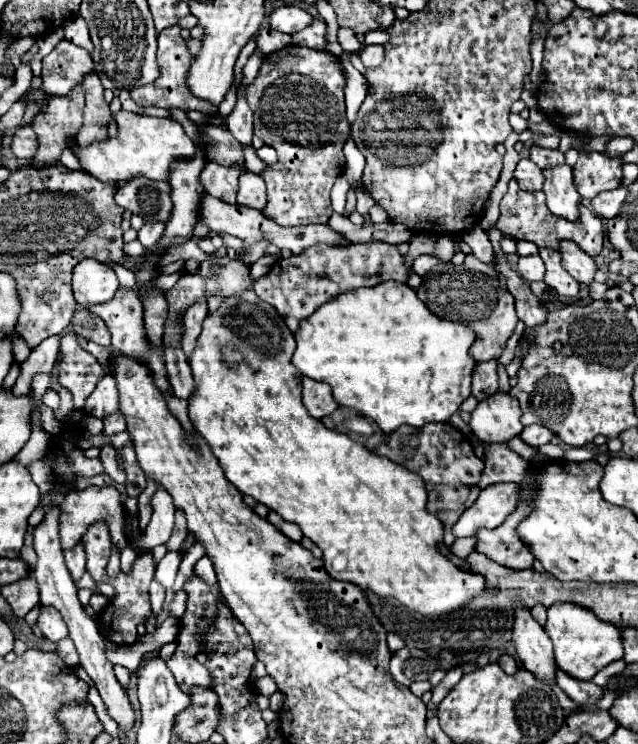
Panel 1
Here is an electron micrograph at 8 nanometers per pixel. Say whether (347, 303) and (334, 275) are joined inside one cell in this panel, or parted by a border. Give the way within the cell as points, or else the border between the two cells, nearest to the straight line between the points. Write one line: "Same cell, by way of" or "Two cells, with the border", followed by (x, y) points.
Two cells, with the border (319, 308), (322, 307), (322, 304), (327, 304), (330, 303), (330, 300), (337, 299), (343, 293), (354, 291), (358, 288), (370, 287)

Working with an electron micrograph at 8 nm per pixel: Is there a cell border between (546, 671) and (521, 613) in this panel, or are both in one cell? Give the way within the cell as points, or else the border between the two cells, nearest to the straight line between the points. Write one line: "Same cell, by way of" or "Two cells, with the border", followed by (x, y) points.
Same cell, by way of (544, 662), (523, 629)

